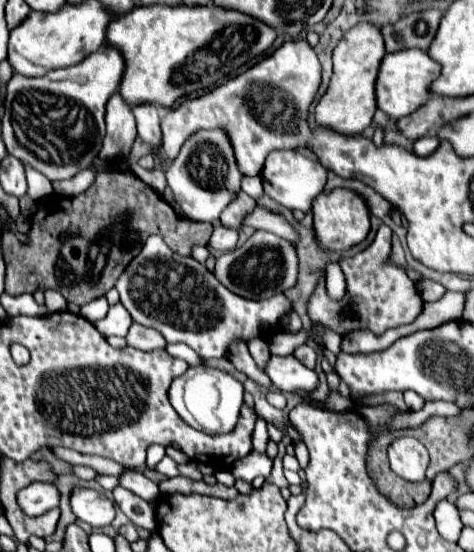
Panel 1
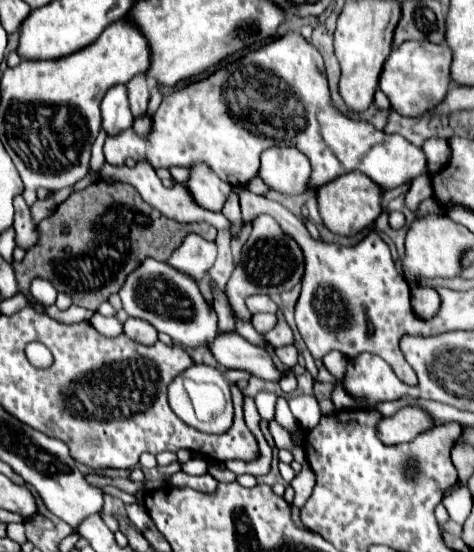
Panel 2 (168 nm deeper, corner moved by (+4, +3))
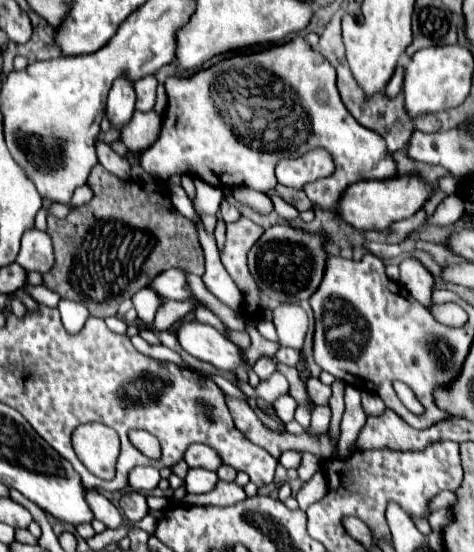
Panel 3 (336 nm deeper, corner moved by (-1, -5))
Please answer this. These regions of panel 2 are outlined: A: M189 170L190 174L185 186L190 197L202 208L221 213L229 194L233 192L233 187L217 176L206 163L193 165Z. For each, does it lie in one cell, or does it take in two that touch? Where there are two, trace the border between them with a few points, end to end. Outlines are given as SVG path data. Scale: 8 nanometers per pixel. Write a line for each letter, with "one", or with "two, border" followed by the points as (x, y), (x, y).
A: one

